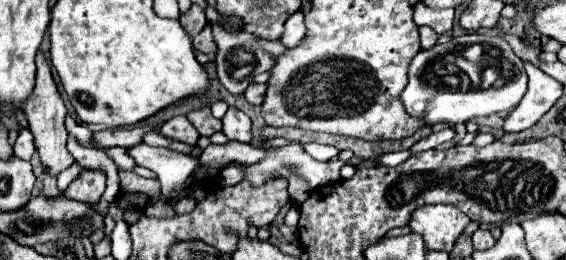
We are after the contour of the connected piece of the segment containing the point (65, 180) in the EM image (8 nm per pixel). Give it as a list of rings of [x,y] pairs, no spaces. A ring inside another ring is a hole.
[[[75,162],[71,168],[67,168],[65,172],[61,172],[61,176],[57,176],[57,186],[59,186],[59,190],[63,192],[81,172],[83,172],[83,168],[81,168],[77,162]]]

